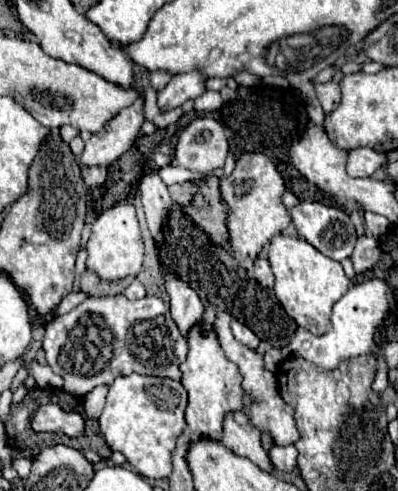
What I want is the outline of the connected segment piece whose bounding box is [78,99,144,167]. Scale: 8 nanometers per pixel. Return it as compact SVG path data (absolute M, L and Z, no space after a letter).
M138 99L134 105L122 109L118 117L108 121L100 133L92 135L92 139L86 141L78 163L86 167L108 167L122 153L126 153L138 137L140 125L144 123L142 107L144 103L142 99Z

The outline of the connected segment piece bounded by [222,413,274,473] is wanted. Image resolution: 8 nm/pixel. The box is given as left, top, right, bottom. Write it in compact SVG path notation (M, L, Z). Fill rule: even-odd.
M230 413L230 417L226 417L222 443L234 455L254 461L254 465L266 473L274 473L274 465L262 447L262 431L244 413Z

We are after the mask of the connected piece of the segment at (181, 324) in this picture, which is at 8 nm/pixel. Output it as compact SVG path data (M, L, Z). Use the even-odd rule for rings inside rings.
M162 269L162 275L164 275L164 279L166 279L166 291L168 291L168 295L170 295L170 313L172 313L172 319L174 319L174 323L178 325L180 333L182 333L184 337L188 337L188 333L190 333L196 325L202 325L204 303L200 301L200 297L198 297L198 301L194 301L194 295L196 295L194 289L190 289L190 285L186 285L184 281L176 279L174 273L166 273L166 269Z

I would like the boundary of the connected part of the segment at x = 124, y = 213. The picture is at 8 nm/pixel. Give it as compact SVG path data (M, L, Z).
M122 201L122 205L114 205L106 209L106 213L102 213L92 223L92 235L86 243L86 251L88 251L86 267L94 271L102 281L118 281L124 277L136 277L142 267L144 243L140 237L140 227L136 221L134 207Z

